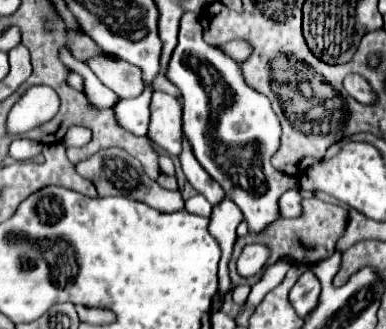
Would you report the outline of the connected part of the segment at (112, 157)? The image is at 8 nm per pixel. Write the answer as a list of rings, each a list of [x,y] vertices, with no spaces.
[[[107,148],[97,152],[97,156],[91,156],[89,160],[85,160],[83,164],[75,166],[77,174],[91,180],[99,192],[101,198],[105,196],[125,196],[137,202],[143,202],[159,212],[177,212],[183,208],[183,198],[179,192],[171,192],[161,188],[155,180],[151,180],[145,172],[143,166],[139,164],[139,160],[135,160],[133,156],[129,156],[125,150],[121,148]]]

